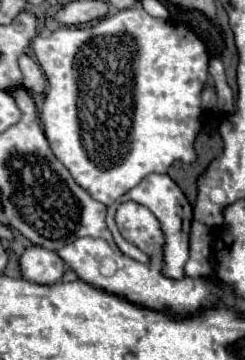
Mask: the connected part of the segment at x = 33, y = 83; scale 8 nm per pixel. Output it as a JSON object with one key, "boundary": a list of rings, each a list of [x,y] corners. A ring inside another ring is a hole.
{"boundary":[[[22,57],[20,59],[20,69],[24,73],[24,87],[32,93],[44,93],[46,81],[44,81],[44,75],[40,71],[40,65],[30,57]]]}

